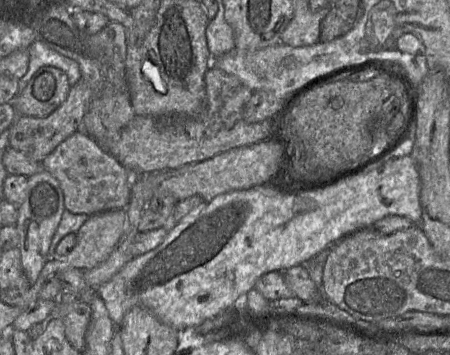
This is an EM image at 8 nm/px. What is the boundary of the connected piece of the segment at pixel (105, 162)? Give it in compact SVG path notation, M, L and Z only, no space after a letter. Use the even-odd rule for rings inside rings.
M82 129L47 155L41 162L41 168L57 179L63 192L64 207L71 213L91 216L109 210L126 209L130 202L132 174Z

